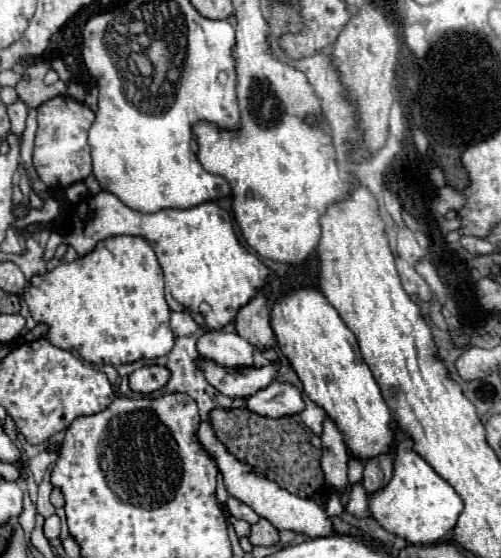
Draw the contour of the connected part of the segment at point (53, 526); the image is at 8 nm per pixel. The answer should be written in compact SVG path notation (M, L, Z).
M51 515L45 519L45 537L47 539L57 539L61 531L61 521L57 515Z

